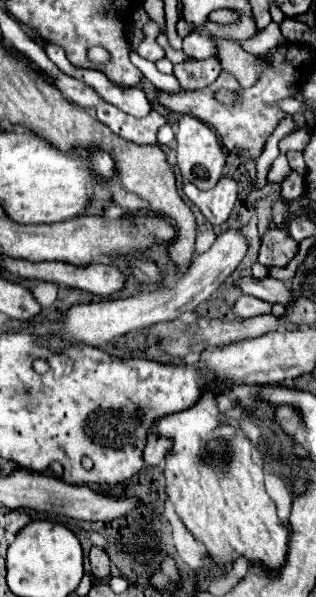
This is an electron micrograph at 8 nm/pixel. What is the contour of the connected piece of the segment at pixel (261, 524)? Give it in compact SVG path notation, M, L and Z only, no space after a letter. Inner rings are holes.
M207 389L193 407L155 419L151 433L173 441L173 449L165 455L167 495L185 527L205 543L217 563L231 565L239 555L245 555L267 569L279 569L287 555L289 529L277 517L275 503L265 491L263 469L253 461L253 445L241 429L223 423L221 417L217 395ZM211 439L229 443L225 461L215 463L201 455Z

